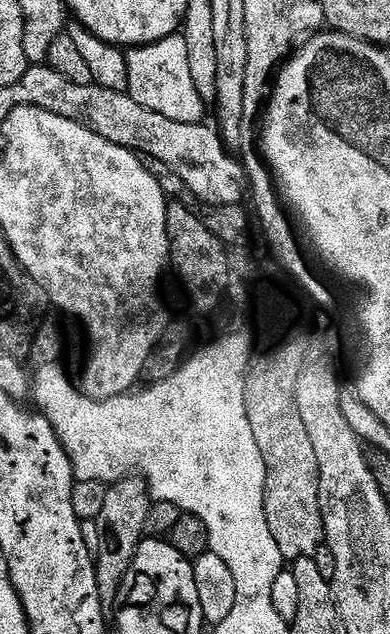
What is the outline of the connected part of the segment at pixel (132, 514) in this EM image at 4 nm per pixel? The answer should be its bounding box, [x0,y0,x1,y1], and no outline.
[96,481,152,610]

